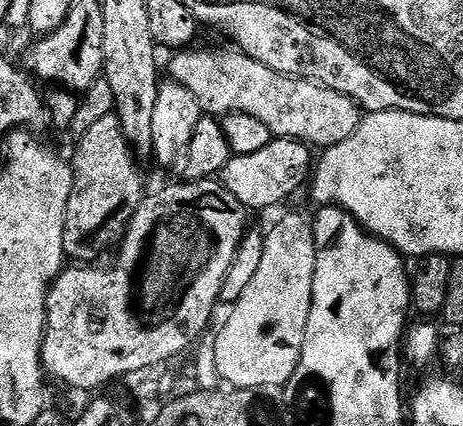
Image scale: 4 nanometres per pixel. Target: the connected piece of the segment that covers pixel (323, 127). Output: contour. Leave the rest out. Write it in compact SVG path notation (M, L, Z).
M187 47L176 52L172 56L175 58L168 65L166 62L165 73L170 80L193 93L204 114L244 113L245 115L253 115L253 119L261 119L261 123L265 123L265 127L269 127L269 131L275 137L291 137L294 141L301 141L308 147L319 145L320 150L341 143L341 139L349 139L349 135L353 135L353 131L357 131L361 120L361 109L352 97L341 95L329 87L317 84L315 81L287 77L283 73L265 67L265 63L257 63L252 57L246 57L244 53L238 51L222 53L219 49L195 48Z

